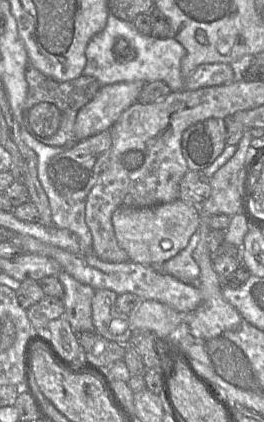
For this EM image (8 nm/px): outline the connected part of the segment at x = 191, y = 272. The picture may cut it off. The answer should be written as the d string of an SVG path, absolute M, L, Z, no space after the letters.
M197 230L190 238L186 248L181 250L176 256L164 262L159 269L168 275L171 275L178 280L187 283L195 284L200 275L200 267L193 258L193 252L196 249L201 239L201 234Z

